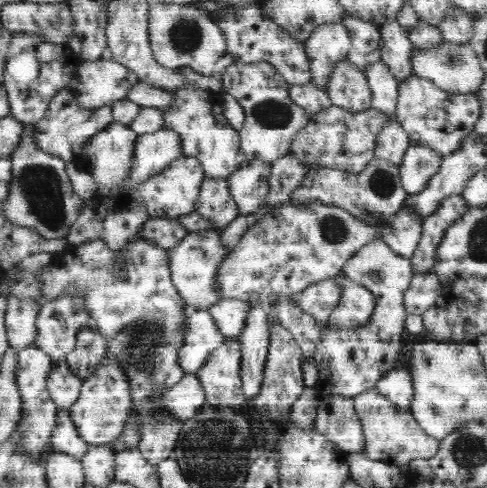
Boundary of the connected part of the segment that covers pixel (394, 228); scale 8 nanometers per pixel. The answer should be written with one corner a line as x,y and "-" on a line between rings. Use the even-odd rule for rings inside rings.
404,204
400,211
384,221
381,229
383,242
395,254
411,259
424,232
424,219
412,214
412,211

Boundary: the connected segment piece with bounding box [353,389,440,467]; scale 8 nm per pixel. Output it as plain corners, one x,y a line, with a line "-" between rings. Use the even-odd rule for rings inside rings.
376,389
367,390
353,397
355,411
364,433
364,454
372,460
402,466
417,458
432,458
440,441
424,432
410,411
400,410

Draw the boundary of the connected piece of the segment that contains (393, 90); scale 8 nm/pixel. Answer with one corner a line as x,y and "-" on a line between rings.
380,60
367,66
364,74
372,91
371,108
394,116
398,100
399,81

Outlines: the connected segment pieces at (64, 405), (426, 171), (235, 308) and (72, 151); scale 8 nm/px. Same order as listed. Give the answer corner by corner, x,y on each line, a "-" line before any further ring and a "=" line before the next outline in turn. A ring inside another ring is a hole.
66,360
55,363
46,380
48,394
59,409
69,409
78,400
82,384
83,378
70,370
=
410,144
399,166
404,190
409,195
424,190
428,181
440,170
442,159
443,155
429,146
=
236,298
220,299
208,308
208,312
212,315
214,323
218,325
220,333
227,339
234,339
246,326
250,306
251,303
248,301
=
69,87
59,90
50,100
44,118
41,118
35,124
34,140
40,150
60,157
65,163
74,163
75,159
80,156
84,144
113,122
112,105
104,105
89,110
80,108
73,96
71,96

